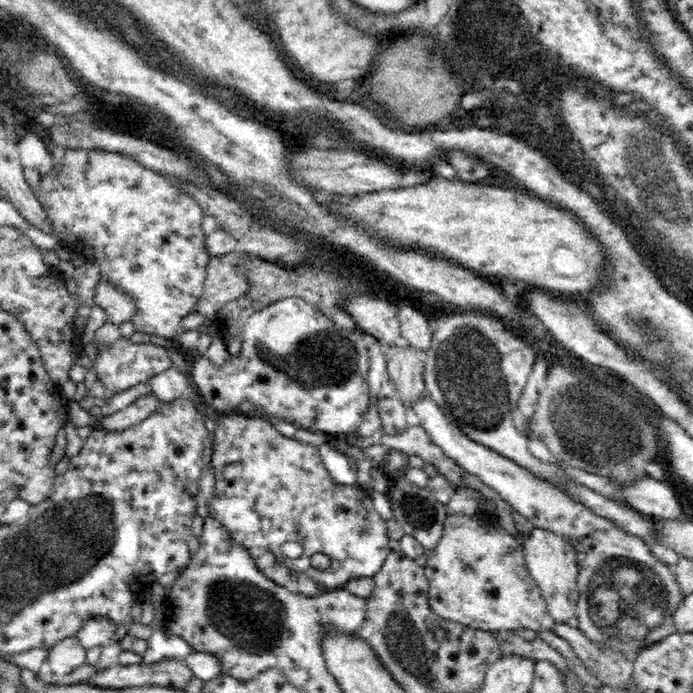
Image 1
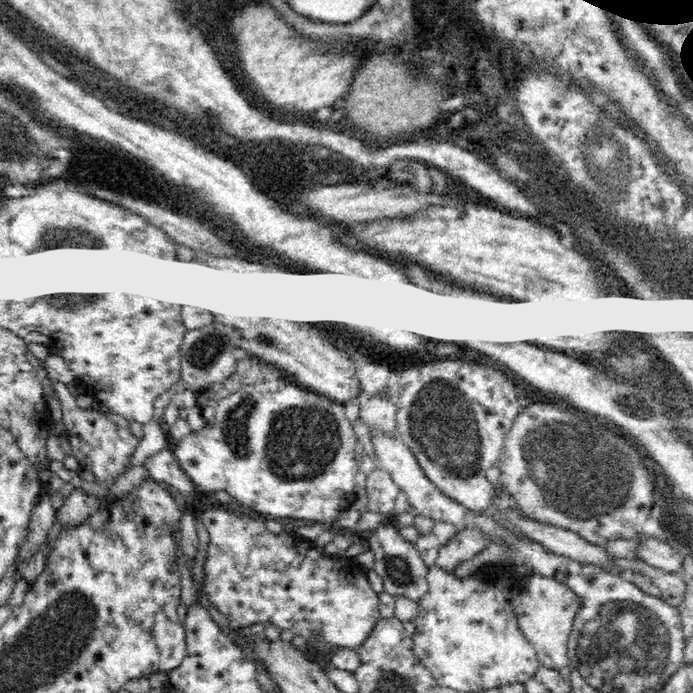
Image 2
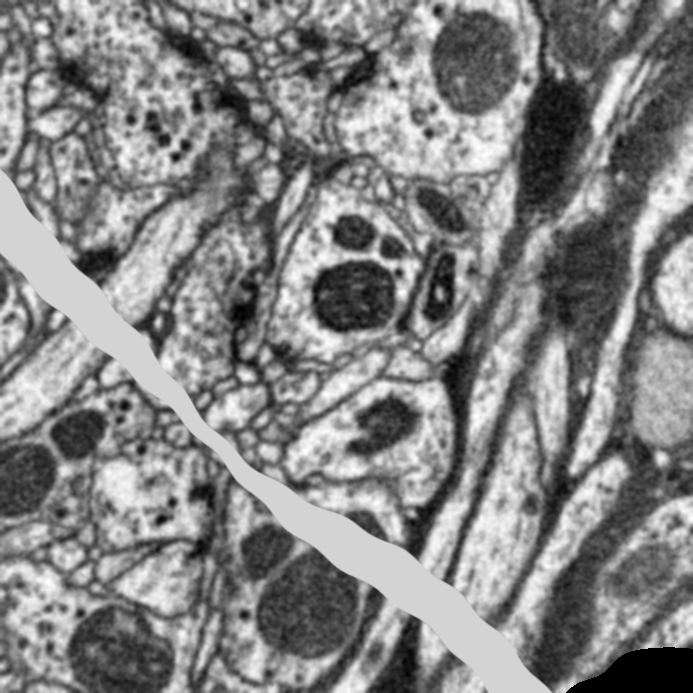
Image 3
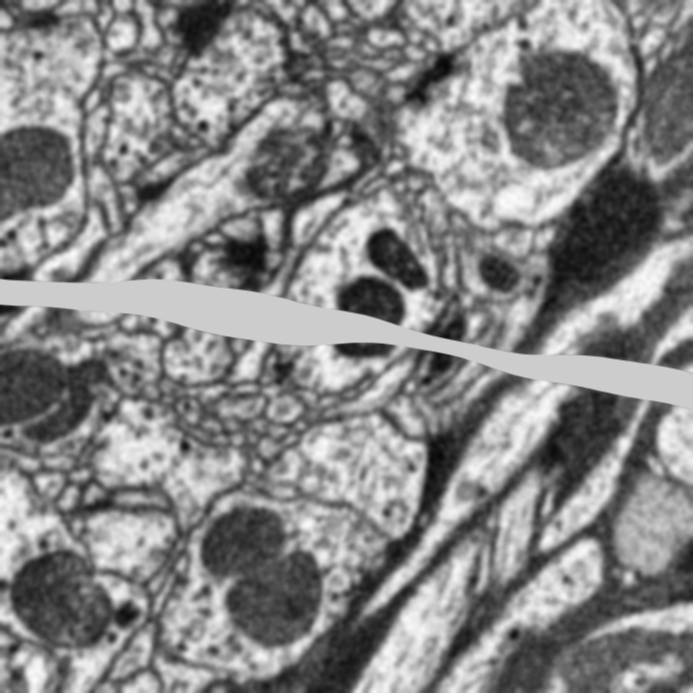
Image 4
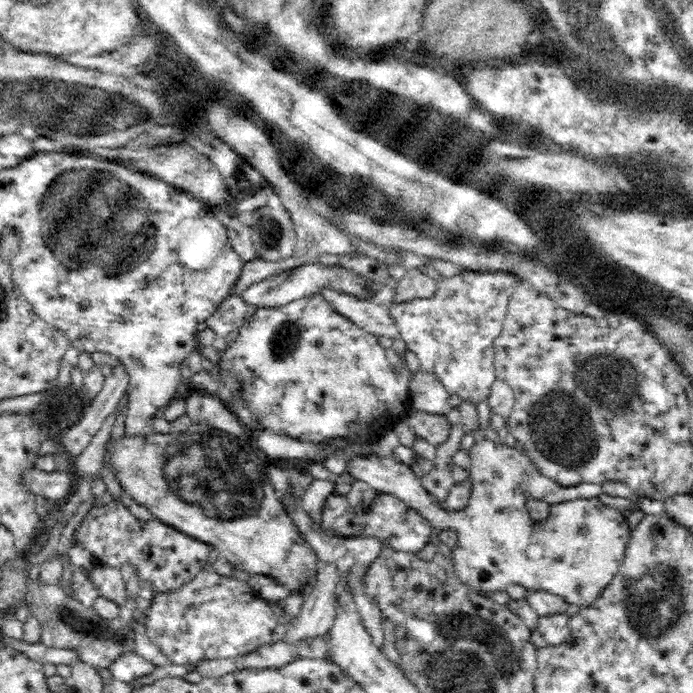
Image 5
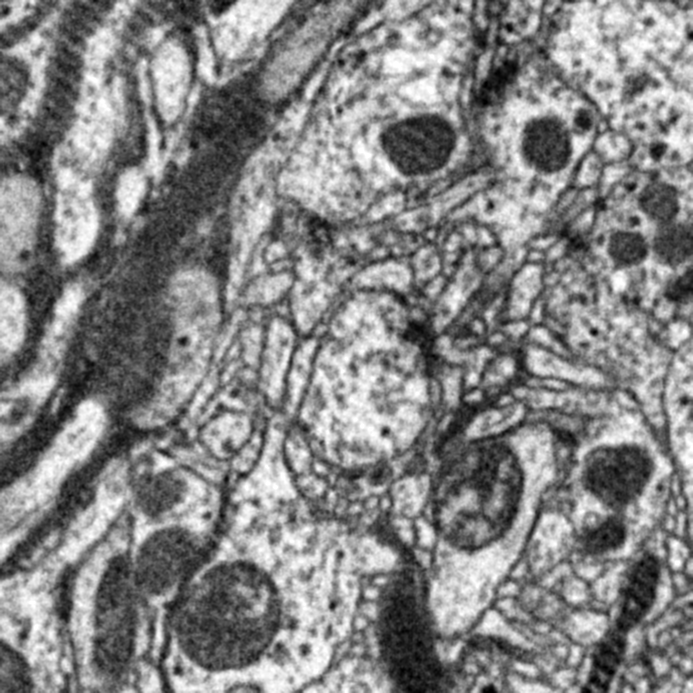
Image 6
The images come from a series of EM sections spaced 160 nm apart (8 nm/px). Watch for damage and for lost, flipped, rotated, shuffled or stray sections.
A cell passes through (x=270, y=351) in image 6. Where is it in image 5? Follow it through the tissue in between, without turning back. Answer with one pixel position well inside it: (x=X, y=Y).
(x=315, y=278)

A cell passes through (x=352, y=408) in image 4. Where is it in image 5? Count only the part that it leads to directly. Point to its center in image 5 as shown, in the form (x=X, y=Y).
(x=375, y=317)

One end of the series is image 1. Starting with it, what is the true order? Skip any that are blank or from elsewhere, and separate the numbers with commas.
1, 2, 3, 4, 5, 6

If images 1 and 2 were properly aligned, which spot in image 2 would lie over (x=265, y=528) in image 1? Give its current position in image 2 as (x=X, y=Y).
(x=252, y=613)

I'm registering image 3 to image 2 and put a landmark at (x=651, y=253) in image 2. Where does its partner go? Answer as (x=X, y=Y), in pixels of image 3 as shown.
(x=526, y=629)

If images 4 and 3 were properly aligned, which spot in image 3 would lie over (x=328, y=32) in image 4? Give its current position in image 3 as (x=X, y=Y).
(x=235, y=54)

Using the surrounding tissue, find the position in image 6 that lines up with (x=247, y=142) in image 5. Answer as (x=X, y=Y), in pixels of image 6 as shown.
(x=143, y=470)

